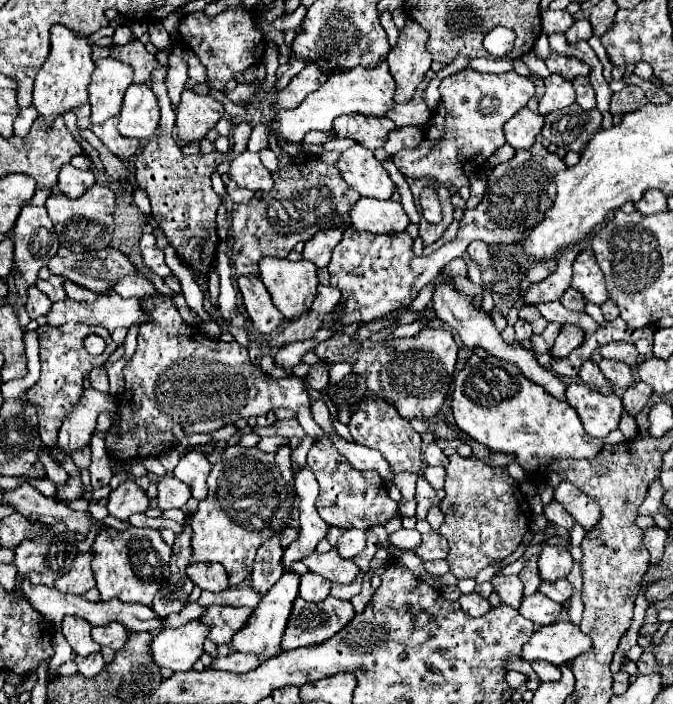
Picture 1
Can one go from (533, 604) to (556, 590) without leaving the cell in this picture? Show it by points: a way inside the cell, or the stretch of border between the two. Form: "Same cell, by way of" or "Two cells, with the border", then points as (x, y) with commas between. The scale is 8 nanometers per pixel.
Two cells, with the border (537, 592), (543, 593), (544, 595), (546, 595), (546, 597), (552, 599), (552, 601), (561, 604)

